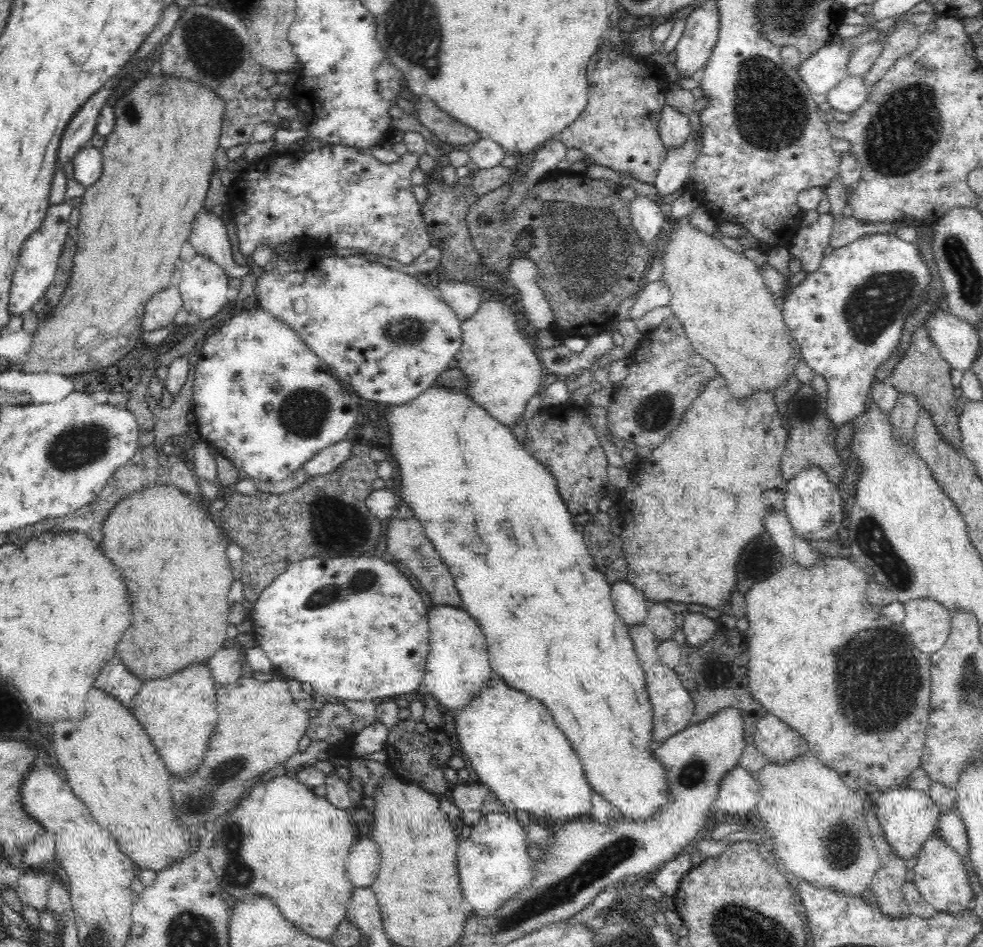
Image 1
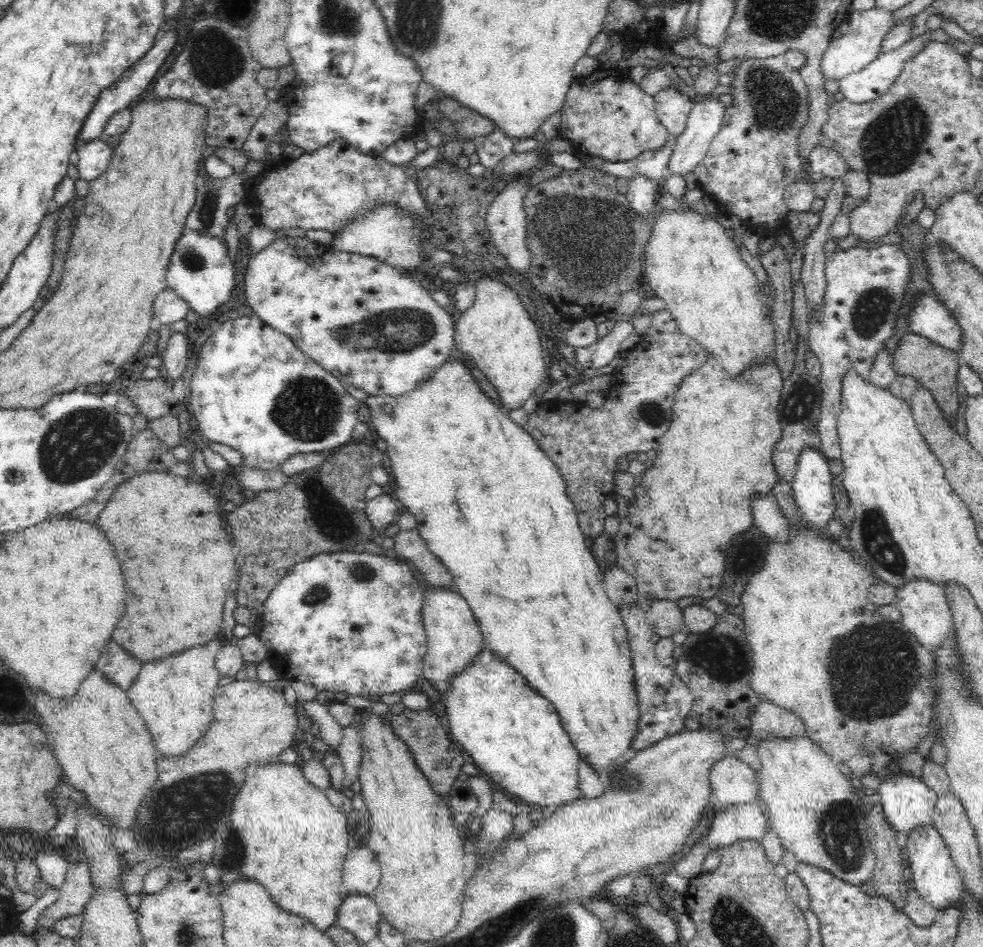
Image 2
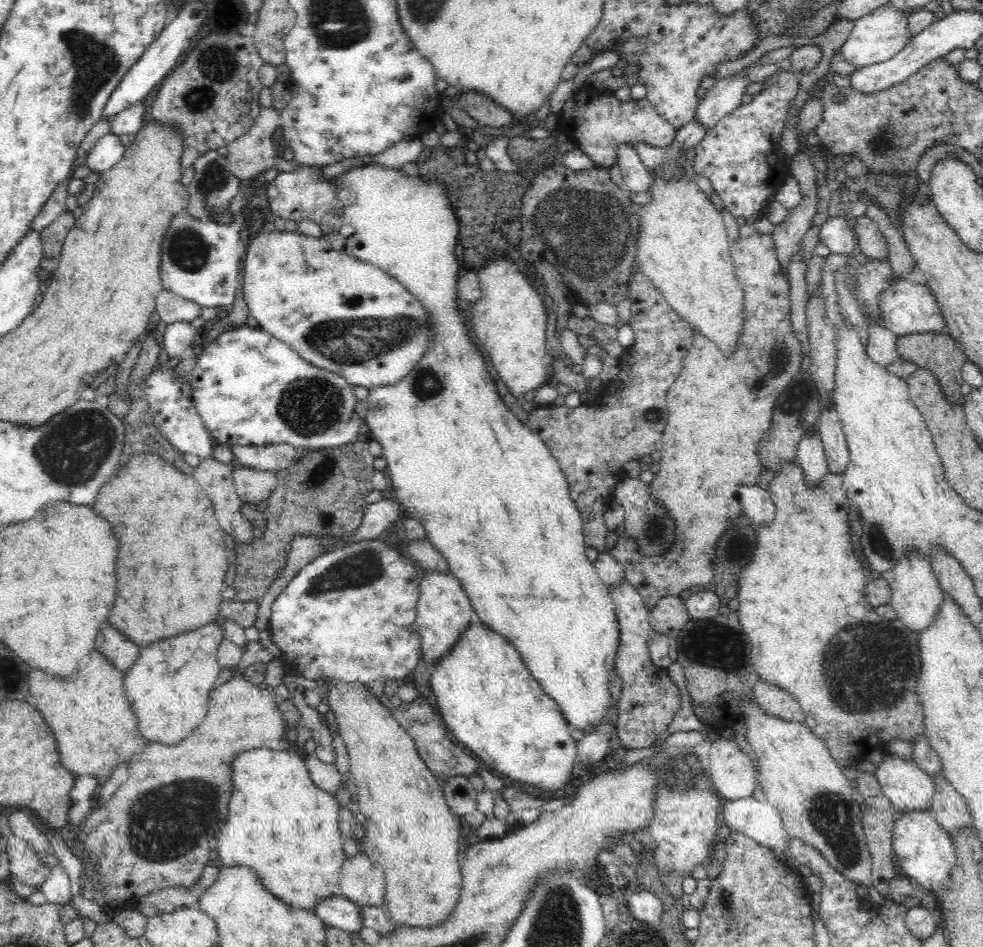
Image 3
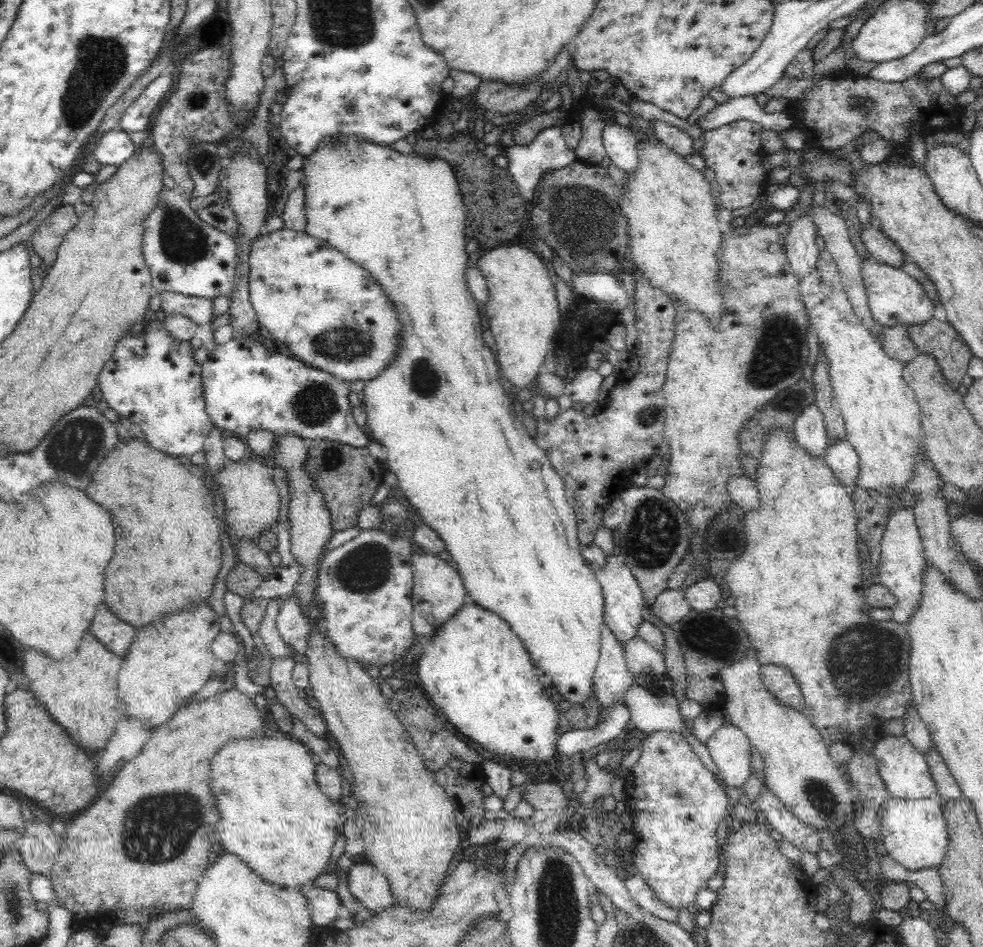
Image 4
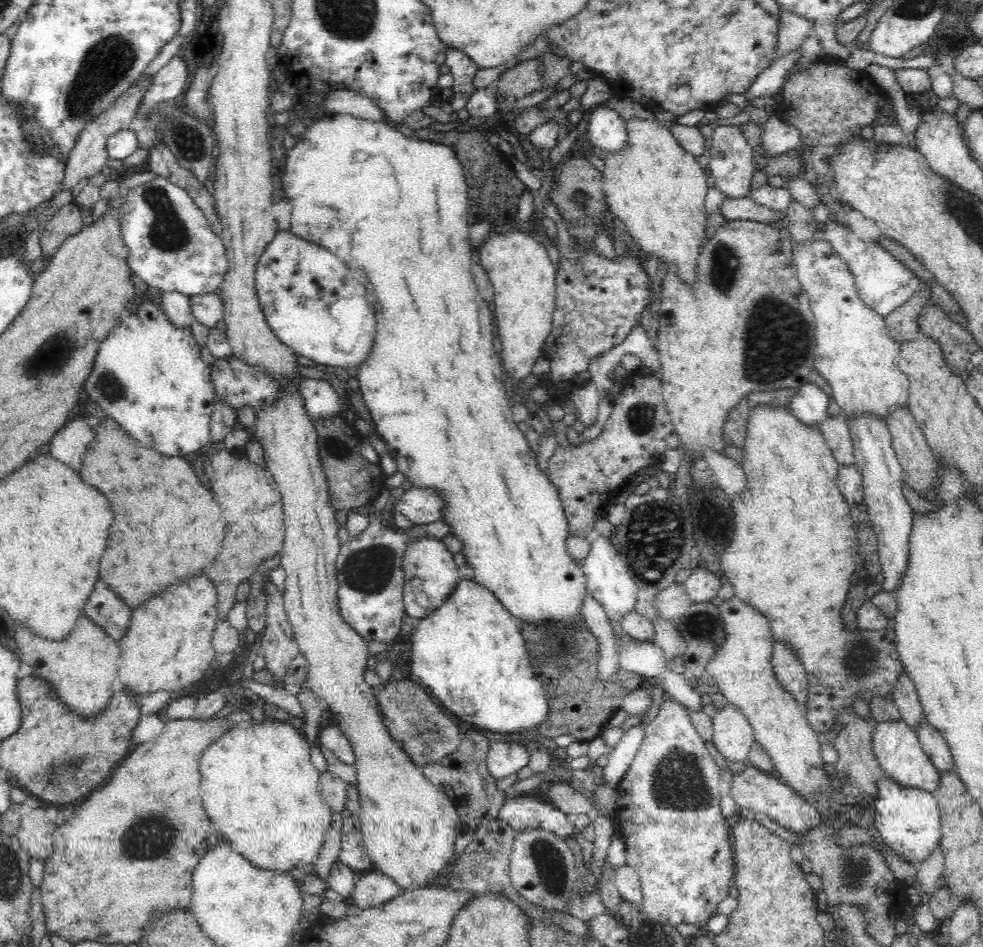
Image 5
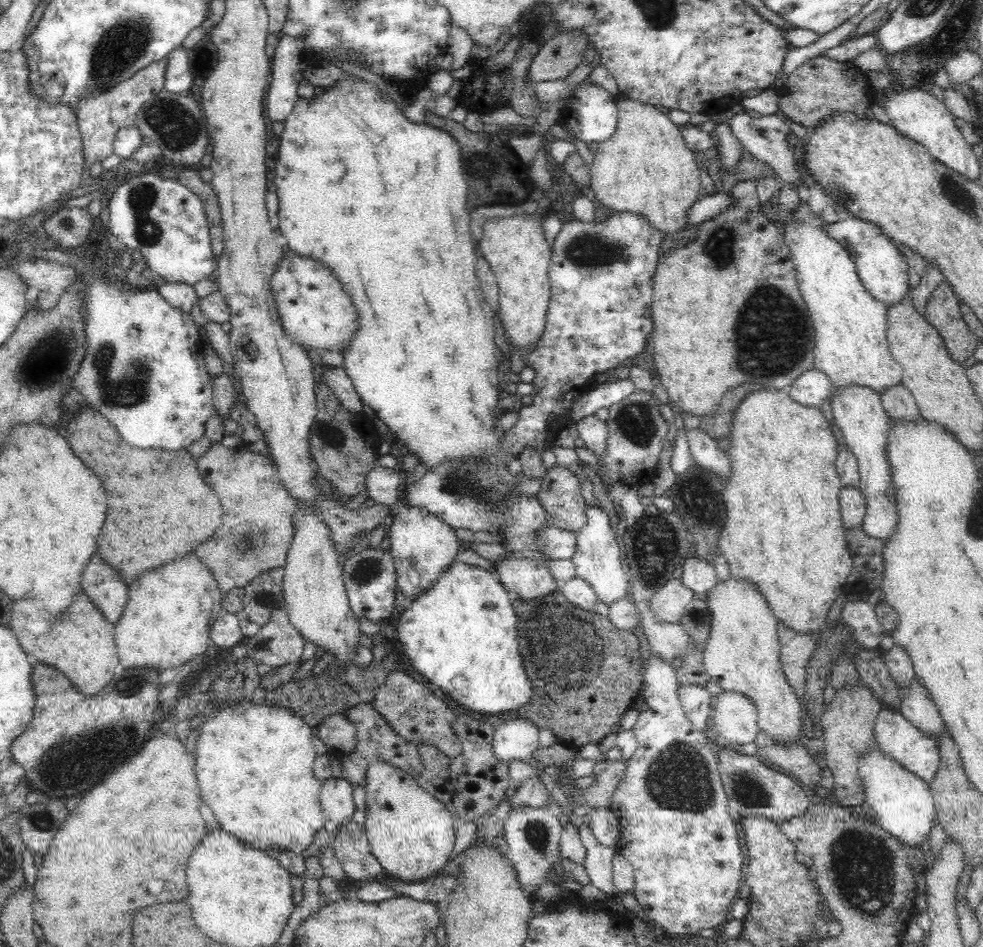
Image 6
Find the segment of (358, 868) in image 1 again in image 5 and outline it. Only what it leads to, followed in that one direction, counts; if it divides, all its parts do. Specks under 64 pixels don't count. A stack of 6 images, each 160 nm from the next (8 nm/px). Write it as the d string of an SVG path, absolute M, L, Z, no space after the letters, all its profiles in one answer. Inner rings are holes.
M380 870L360 873L352 892L352 900L362 911L380 907L387 901L394 900L404 893L394 880L386 877Z

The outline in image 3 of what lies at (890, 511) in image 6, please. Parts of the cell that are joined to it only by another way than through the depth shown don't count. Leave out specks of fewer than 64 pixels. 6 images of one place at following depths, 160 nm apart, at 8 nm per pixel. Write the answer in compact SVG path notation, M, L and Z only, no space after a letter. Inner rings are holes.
M910 553L887 573L878 574L891 586L892 598L889 605L897 612L897 618L910 630L920 634L938 622L938 615L945 599L928 557Z

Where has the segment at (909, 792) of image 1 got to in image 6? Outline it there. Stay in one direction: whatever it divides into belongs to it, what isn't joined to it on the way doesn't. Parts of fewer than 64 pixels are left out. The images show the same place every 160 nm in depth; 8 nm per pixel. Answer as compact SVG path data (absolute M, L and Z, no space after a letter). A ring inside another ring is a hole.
M881 709L875 720L873 733L874 740L884 755L928 784L934 780L940 766L939 745L930 735L925 735L915 727L901 711Z

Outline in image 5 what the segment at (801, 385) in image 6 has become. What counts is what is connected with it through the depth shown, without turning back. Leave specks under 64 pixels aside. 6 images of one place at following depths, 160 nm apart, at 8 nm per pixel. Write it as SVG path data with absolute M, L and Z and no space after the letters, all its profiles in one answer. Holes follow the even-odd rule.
M804 384L791 402L791 414L805 426L816 428L828 414L828 395L816 384Z

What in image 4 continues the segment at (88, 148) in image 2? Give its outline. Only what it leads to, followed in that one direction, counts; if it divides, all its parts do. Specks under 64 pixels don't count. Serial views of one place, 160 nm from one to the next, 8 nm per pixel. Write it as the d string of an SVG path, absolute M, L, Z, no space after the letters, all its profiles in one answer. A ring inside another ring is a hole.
M122 129L105 132L97 140L92 158L102 166L118 167L134 154L134 144Z

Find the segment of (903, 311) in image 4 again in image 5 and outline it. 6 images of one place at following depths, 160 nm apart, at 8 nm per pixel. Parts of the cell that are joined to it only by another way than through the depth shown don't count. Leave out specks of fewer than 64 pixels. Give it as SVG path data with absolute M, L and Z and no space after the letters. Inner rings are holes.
M829 221L826 228L822 230L822 233L820 234L819 230L817 230L816 234L817 237L822 236L821 238L828 241L833 247L833 250L844 259L844 262L854 275L854 284L858 296L862 299L862 302L864 302L869 309L872 309L876 314L878 314L879 317L884 319L885 316L893 313L897 308L904 306L910 298L923 288L921 279L918 278L910 269L906 268L906 266L894 260L894 257L892 257L890 253L887 253L886 250L882 249L876 241L864 242L858 239L858 237L852 233L850 228L834 221Z

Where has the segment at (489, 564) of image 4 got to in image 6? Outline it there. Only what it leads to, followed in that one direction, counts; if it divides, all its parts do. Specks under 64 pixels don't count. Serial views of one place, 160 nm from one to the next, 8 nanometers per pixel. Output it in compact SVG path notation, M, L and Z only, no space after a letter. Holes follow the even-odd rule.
M347 77L336 83L333 87L326 88L324 94L316 95L312 100L297 96L296 104L292 112L285 120L284 134L281 134L281 142L276 164L275 185L279 198L279 228L282 236L288 242L285 248L290 248L293 254L309 255L329 266L343 289L349 294L350 300L357 310L357 333L350 341L350 348L344 350L343 368L350 376L356 392L360 395L364 404L372 407L376 417L384 422L386 427L395 434L396 440L410 450L411 455L418 459L418 463L427 467L427 470L448 462L448 460L474 459L476 463L490 463L499 467L504 465L515 480L509 483L509 492L506 497L494 502L492 511L498 511L504 515L504 526L496 532L501 536L500 547L504 547L504 554L498 560L492 562L492 574L498 577L498 581L510 597L514 600L534 601L561 591L562 586L557 584L557 579L551 573L551 560L537 545L537 534L549 527L550 521L545 512L545 506L541 505L538 495L516 495L516 488L520 480L526 480L525 472L521 470L519 461L520 454L506 452L503 445L504 431L496 430L495 423L501 418L497 414L498 401L504 395L503 382L501 379L500 355L494 341L494 310L483 295L480 281L476 275L476 260L478 246L470 232L471 216L466 212L466 180L462 176L460 166L460 146L452 136L448 136L442 129L435 129L426 123L414 124L406 117L398 104L392 100L384 100L378 88L371 83L357 77Z

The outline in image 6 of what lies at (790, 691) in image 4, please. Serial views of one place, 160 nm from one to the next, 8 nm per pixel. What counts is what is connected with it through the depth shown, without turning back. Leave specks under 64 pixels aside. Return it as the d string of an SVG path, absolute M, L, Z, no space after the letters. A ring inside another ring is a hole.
M777 624L777 626L779 665L797 697L804 701L806 696L806 670L810 656L816 648L818 635L797 634L794 630L782 624Z

